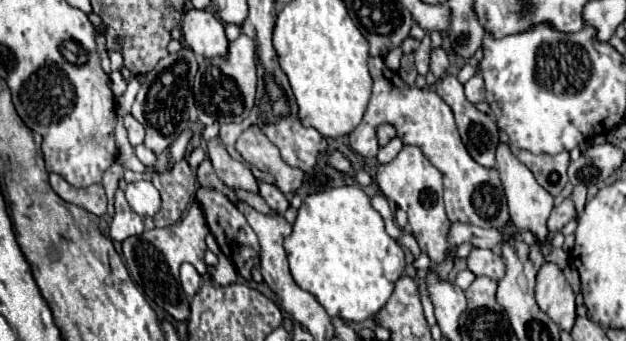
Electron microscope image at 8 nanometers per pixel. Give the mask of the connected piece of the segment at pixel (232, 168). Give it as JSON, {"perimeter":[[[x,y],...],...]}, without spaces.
{"perimeter":[[[211,139],[207,143],[207,153],[209,153],[209,159],[213,163],[213,169],[215,169],[217,177],[227,187],[259,193],[259,185],[257,185],[257,179],[253,177],[251,169],[245,163],[239,163],[235,159],[231,159],[219,139]]]}

